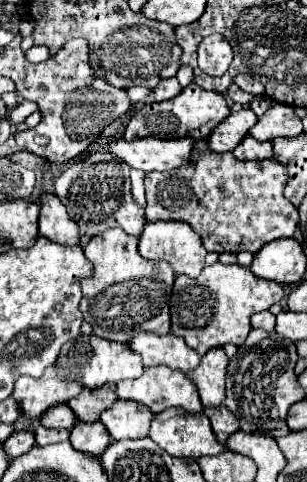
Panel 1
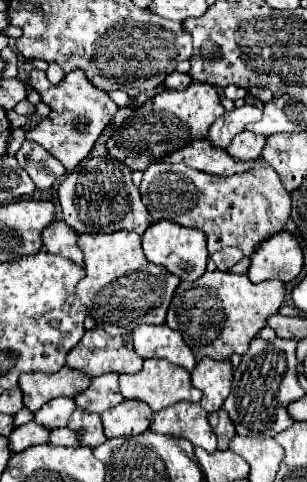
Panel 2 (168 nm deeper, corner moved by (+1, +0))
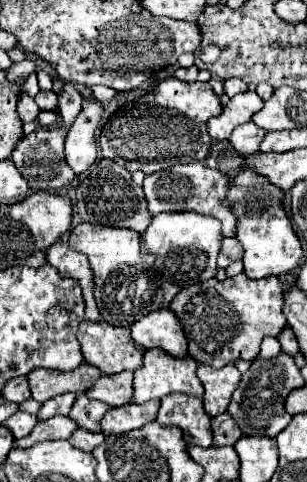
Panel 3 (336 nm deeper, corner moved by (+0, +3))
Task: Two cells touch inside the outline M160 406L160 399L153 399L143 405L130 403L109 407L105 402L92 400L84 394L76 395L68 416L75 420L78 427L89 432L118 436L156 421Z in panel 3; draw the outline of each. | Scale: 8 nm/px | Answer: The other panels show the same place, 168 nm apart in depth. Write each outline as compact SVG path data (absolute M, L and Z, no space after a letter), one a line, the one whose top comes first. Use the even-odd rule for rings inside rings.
M86 394L76 395L68 416L75 420L78 427L89 430L89 432L101 433L100 423L109 408L105 402L92 400Z
M153 399L143 405L130 403L110 407L101 420L101 433L104 436L118 436L141 428L144 424L156 421L160 406L160 399Z

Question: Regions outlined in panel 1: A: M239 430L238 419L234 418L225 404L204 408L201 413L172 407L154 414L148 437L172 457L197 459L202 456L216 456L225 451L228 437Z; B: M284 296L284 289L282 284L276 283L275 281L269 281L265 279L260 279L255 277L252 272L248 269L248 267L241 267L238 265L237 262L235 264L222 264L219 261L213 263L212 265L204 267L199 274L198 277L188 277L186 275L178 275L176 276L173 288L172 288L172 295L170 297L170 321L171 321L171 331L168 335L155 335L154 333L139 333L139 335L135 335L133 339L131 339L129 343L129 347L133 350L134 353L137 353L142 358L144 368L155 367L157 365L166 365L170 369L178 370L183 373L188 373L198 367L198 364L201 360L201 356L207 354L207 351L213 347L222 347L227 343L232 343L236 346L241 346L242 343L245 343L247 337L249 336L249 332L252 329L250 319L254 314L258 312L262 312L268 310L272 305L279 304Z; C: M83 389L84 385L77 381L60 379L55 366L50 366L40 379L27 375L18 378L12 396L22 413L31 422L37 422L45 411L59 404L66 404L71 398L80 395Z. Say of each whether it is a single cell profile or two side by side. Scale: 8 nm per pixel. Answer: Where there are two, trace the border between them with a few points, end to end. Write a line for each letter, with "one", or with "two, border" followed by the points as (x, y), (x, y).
A: two, border (204, 412), (214, 437), (220, 444), (225, 446)
B: two, border (169, 332), (181, 337), (200, 356)
C: one

